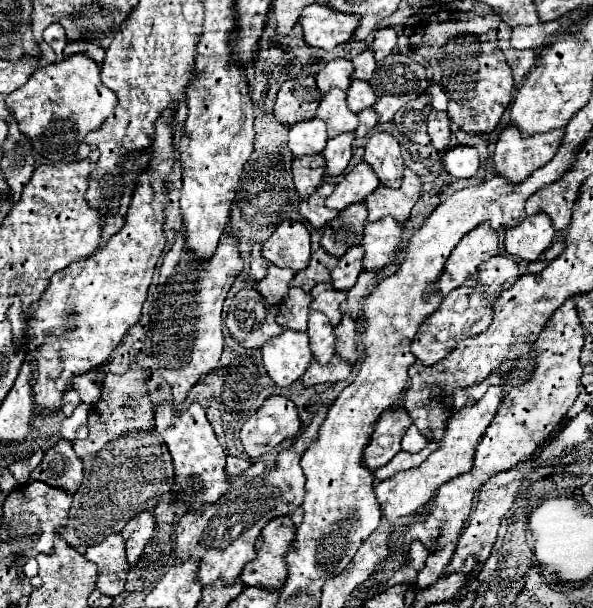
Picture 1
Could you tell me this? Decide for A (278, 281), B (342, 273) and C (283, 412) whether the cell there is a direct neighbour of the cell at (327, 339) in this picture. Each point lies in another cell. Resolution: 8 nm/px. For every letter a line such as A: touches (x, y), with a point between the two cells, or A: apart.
A: apart
B: apart
C: apart

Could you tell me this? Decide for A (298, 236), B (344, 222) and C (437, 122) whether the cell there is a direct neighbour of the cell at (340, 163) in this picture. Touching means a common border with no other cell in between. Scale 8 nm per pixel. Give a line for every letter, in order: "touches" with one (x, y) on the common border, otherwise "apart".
A: apart
B: apart
C: apart

